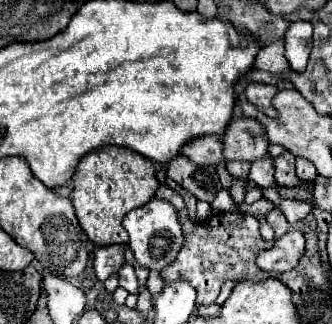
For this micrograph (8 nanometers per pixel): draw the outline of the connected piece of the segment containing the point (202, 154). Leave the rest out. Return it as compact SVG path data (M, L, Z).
M197 137L191 143L187 143L181 151L185 157L193 159L197 165L213 165L219 167L219 163L225 163L223 157L223 145L217 137Z

